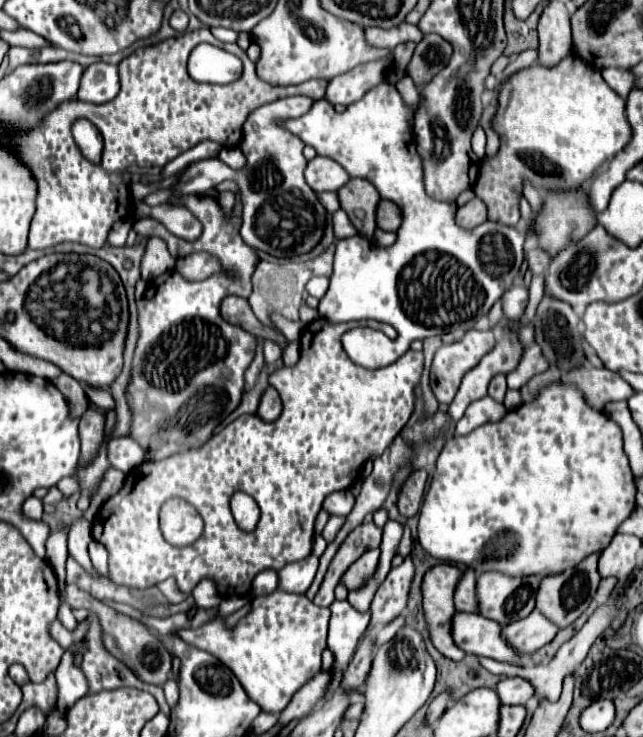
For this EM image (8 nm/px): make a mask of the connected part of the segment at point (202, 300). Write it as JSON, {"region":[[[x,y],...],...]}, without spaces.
{"region":[[[189,194],[183,196],[183,206],[191,210],[203,226],[201,236],[193,242],[177,238],[153,218],[137,220],[133,230],[143,236],[163,238],[171,254],[211,252],[225,268],[235,268],[237,278],[219,274],[191,282],[177,272],[169,272],[149,282],[145,296],[137,302],[139,342],[127,394],[133,410],[131,438],[147,450],[145,460],[163,460],[187,448],[201,446],[203,440],[213,434],[215,426],[239,406],[245,388],[245,370],[253,362],[257,348],[257,338],[251,332],[225,322],[219,314],[219,304],[225,296],[235,294],[249,298],[251,294],[257,254],[239,236],[241,204],[235,204],[229,220],[223,218],[215,198]]]}

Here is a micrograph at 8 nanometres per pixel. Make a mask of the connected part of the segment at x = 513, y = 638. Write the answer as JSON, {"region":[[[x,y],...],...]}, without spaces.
{"region":[[[533,610],[527,618],[505,626],[505,638],[509,638],[515,648],[521,648],[521,652],[529,654],[549,644],[557,636],[557,632],[559,626],[545,618],[539,610]]]}

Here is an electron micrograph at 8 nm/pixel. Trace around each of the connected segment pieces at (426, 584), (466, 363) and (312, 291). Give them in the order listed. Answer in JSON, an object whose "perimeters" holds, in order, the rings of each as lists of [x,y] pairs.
{"perimeters":[[[[439,564],[431,568],[425,578],[423,578],[423,608],[425,608],[425,618],[429,624],[431,640],[435,648],[449,660],[463,660],[465,652],[453,642],[453,616],[455,616],[455,604],[453,604],[453,594],[455,594],[455,584],[459,582],[461,570],[453,564]]],[[[469,330],[463,340],[441,346],[431,364],[431,388],[439,402],[453,402],[461,378],[495,346],[493,330]]],[[[321,276],[309,280],[309,284],[307,284],[309,296],[315,296],[315,298],[319,298],[319,300],[327,294],[327,288],[329,288],[329,278],[321,278]]]]}

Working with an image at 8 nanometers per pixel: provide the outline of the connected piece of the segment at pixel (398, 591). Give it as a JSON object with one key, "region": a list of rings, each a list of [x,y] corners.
{"region":[[[411,554],[403,560],[401,566],[393,568],[385,582],[379,586],[373,602],[371,602],[371,624],[367,628],[367,634],[371,632],[375,622],[389,624],[393,618],[397,618],[409,600],[409,588],[415,576],[415,566]]]}

